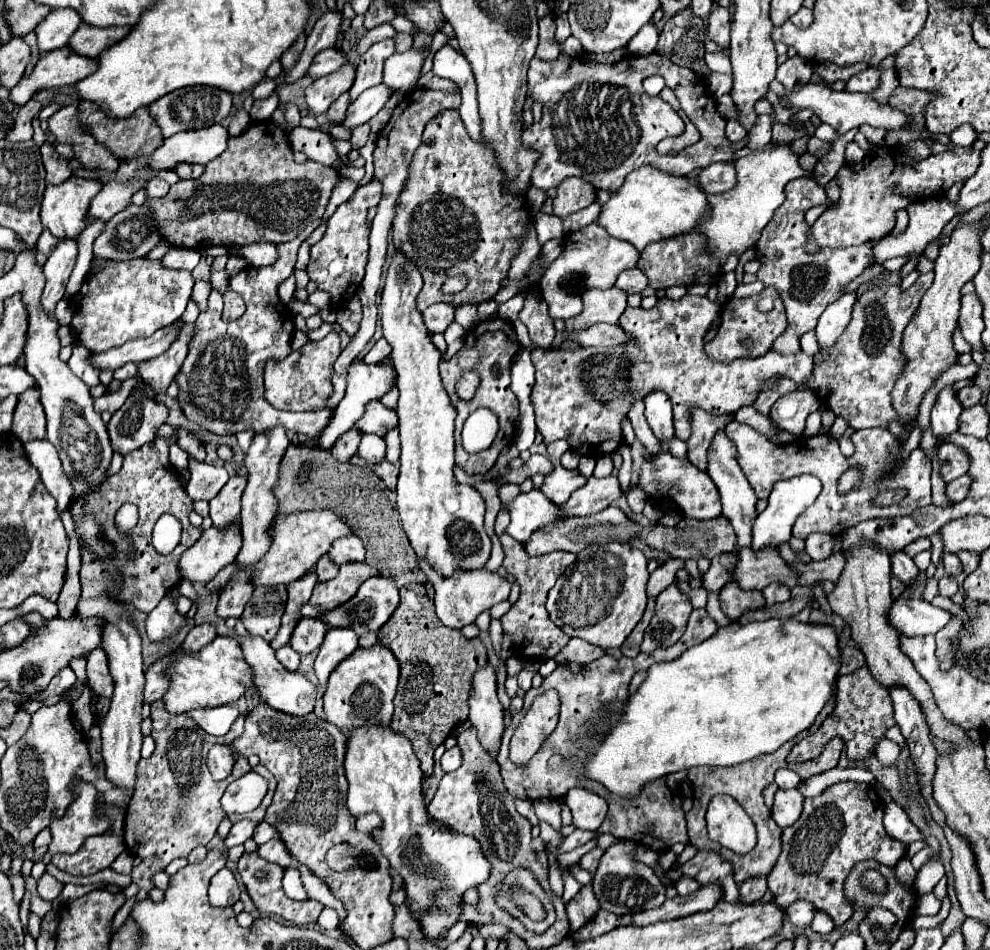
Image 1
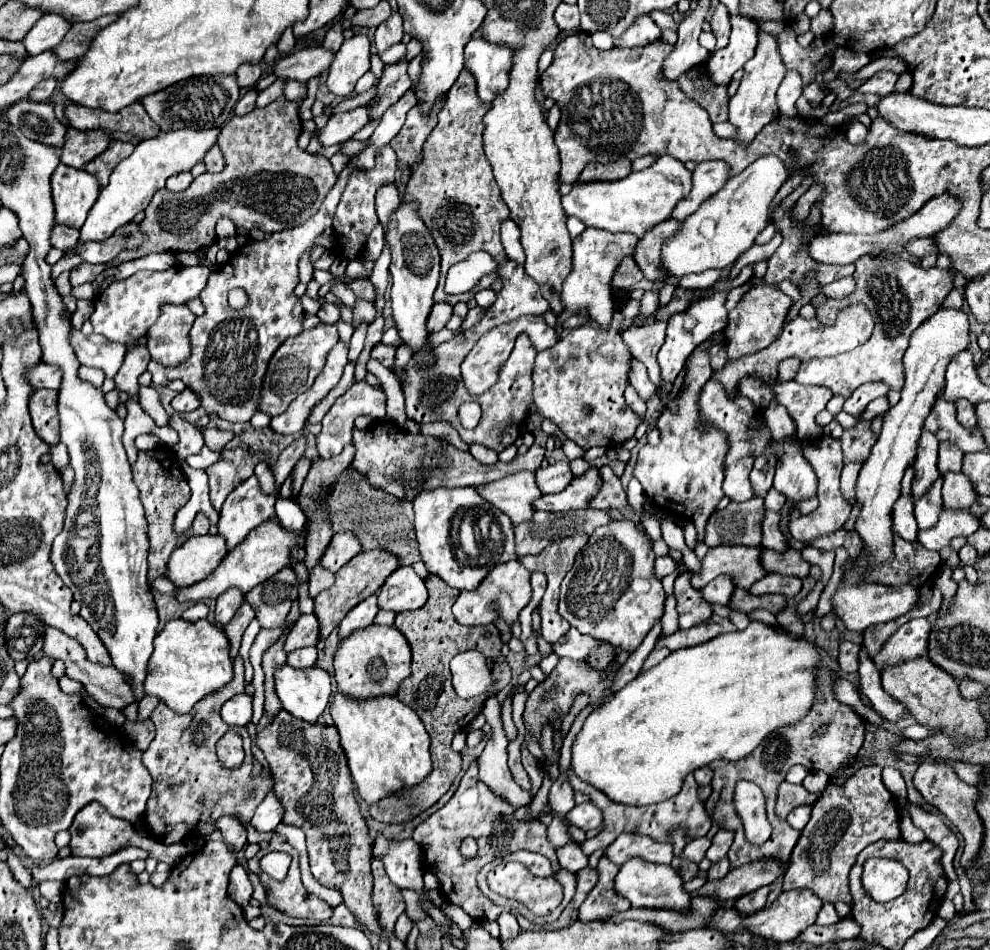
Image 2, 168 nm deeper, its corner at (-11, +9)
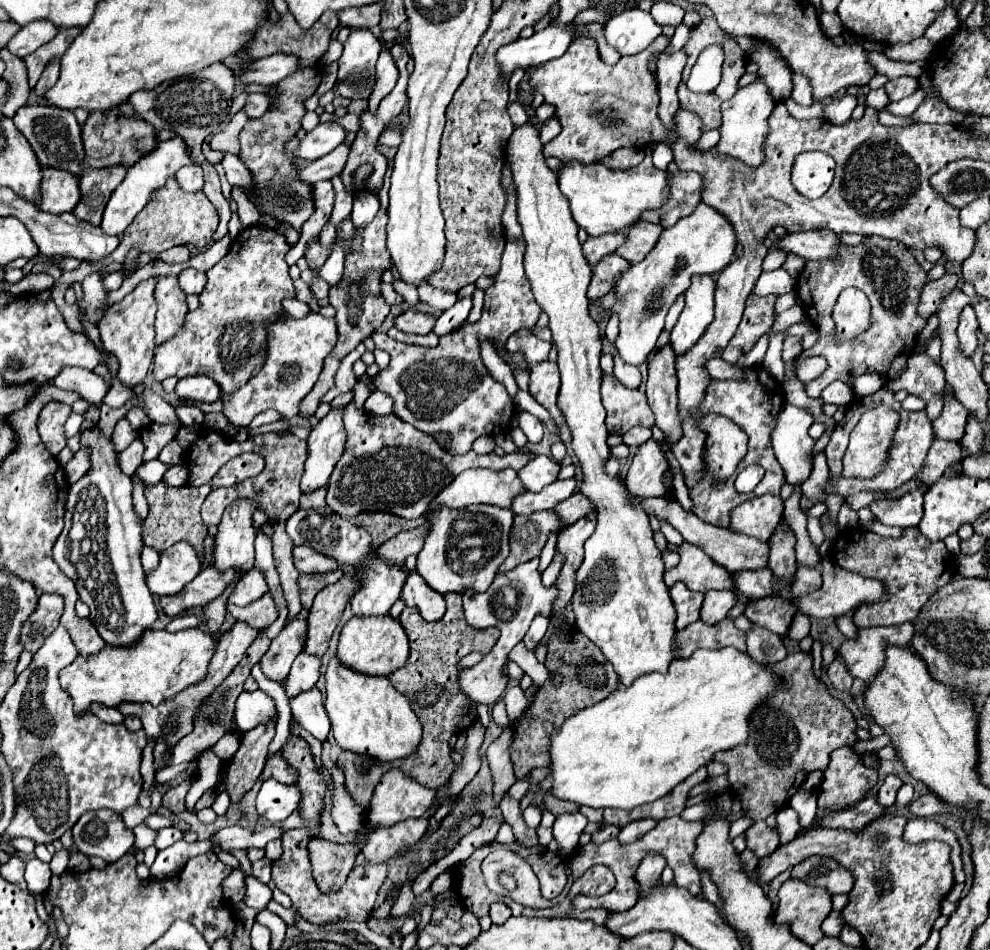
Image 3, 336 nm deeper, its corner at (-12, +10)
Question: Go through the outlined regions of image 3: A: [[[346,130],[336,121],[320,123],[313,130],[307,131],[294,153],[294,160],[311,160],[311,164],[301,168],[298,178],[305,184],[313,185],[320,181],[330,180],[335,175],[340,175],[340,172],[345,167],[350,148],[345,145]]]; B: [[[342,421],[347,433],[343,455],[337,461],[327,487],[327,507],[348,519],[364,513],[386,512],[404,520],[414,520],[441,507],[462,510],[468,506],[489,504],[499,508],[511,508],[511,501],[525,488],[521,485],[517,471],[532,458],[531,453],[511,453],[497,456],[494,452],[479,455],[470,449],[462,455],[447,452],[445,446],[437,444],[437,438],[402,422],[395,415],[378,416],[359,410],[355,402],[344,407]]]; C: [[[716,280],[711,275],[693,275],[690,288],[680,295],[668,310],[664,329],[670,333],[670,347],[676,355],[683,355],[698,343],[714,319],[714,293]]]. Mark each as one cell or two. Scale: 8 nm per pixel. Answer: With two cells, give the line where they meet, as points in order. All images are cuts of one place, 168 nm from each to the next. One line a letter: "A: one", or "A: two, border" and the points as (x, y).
A: two, border (342, 143), (326, 153), (311, 162)
B: two, border (516, 471), (511, 468), (496, 470), (486, 467), (464, 470), (428, 504), (428, 512)
C: two, border (684, 295), (684, 304), (670, 332)

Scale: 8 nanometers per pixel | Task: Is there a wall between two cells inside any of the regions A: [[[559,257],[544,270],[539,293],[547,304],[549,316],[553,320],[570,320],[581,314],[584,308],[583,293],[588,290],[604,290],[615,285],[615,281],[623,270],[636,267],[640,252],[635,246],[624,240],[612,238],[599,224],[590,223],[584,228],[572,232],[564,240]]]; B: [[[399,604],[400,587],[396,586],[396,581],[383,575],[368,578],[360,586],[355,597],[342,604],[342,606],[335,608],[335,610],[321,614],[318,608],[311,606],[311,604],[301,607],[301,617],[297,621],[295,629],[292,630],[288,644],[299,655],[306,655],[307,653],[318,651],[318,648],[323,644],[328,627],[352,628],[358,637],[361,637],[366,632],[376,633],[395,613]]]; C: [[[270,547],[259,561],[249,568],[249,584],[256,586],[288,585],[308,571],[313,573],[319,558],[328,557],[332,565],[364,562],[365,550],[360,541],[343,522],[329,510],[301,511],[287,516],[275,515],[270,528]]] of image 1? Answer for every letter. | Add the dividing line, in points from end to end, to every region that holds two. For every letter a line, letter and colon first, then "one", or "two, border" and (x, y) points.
A: one
B: two, border (301, 616), (318, 617), (328, 626)
C: two, border (351, 533), (337, 537), (330, 544), (325, 555)

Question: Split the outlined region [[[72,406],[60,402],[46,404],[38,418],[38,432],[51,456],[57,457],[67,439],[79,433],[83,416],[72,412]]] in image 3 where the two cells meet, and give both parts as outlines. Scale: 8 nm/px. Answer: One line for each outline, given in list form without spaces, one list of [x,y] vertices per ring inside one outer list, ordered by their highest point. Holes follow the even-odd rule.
[[[51,402],[39,414],[38,432],[51,456],[57,457],[67,444],[64,426],[72,413],[71,407],[60,402]]]
[[[72,412],[69,415],[70,416],[67,418],[67,422],[64,426],[66,438],[70,438],[79,433],[78,431],[83,421],[83,416],[81,414]]]

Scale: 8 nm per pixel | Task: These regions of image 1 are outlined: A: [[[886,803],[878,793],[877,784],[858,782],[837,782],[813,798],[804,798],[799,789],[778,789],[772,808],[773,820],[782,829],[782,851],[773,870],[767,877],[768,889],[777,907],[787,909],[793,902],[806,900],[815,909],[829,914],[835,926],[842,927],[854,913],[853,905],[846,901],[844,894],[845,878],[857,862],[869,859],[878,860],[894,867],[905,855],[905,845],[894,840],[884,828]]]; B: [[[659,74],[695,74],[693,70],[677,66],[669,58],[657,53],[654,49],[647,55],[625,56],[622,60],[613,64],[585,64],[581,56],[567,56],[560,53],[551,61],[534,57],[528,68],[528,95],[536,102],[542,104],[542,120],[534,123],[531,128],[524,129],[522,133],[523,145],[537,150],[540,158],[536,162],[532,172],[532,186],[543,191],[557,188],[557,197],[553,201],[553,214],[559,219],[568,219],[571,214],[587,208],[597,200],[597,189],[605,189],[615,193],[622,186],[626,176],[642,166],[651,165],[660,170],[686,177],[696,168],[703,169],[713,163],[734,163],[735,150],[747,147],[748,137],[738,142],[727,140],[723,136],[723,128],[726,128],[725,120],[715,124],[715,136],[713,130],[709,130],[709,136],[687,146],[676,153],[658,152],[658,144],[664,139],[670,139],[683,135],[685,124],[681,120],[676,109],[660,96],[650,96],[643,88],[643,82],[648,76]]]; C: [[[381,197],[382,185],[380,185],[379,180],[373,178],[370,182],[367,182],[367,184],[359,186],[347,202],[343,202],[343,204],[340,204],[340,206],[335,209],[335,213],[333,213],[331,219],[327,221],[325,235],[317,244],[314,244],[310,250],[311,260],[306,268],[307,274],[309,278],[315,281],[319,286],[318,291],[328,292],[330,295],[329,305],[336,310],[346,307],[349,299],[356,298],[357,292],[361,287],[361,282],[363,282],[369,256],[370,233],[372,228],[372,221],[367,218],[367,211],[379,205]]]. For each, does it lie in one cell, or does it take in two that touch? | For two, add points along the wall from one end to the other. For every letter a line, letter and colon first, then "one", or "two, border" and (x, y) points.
A: two, border (806, 799), (803, 802), (802, 811), (798, 819), (793, 825), (782, 829)
B: two, border (556, 187), (566, 177), (578, 176), (589, 181), (596, 189)
C: one

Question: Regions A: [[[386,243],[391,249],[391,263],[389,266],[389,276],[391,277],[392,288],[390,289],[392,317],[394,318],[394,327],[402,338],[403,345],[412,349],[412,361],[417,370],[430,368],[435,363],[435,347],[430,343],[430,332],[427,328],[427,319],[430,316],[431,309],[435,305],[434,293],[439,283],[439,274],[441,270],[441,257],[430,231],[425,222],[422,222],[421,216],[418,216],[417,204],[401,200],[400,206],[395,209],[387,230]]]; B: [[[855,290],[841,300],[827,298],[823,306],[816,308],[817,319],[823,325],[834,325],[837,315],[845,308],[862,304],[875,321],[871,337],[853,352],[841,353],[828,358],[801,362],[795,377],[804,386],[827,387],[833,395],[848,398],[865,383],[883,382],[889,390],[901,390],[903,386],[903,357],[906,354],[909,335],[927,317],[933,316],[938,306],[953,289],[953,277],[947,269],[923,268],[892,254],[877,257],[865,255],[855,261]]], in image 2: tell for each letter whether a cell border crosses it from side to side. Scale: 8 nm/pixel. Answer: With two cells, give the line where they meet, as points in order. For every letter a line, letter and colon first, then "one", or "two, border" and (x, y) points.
A: one
B: one

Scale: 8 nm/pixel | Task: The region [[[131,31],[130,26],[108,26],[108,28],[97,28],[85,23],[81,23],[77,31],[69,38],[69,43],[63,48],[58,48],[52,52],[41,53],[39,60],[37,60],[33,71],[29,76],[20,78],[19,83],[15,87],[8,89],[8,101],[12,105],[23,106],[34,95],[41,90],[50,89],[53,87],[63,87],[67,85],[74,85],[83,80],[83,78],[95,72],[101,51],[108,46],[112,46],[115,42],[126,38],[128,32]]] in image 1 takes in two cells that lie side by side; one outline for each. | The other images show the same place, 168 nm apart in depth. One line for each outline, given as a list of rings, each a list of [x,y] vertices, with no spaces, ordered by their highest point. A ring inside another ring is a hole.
[[[81,23],[77,31],[69,38],[66,44],[68,49],[73,50],[79,57],[97,59],[101,51],[115,42],[126,38],[130,26],[108,26],[108,28],[97,28]]]
[[[65,45],[52,52],[41,53],[29,76],[20,78],[15,87],[8,89],[8,101],[23,106],[41,90],[74,85],[95,72],[98,60],[79,57]]]

